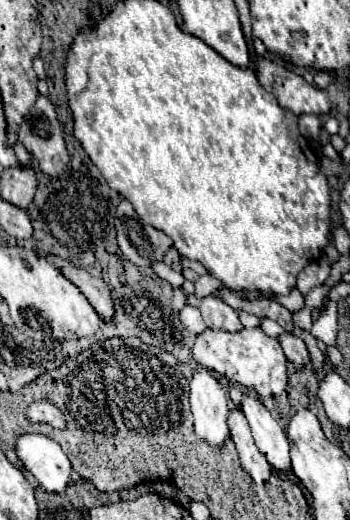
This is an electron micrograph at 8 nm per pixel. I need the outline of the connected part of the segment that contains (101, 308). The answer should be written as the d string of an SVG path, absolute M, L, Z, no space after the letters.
M49 256L49 260L63 272L65 278L69 278L75 286L79 286L79 290L87 296L87 300L93 304L93 308L99 314L103 314L107 320L111 320L111 316L113 316L113 302L109 298L109 290L107 290L105 282L101 278L93 278L85 270L69 266L65 260L61 260L57 256Z

